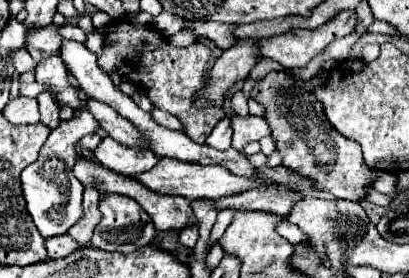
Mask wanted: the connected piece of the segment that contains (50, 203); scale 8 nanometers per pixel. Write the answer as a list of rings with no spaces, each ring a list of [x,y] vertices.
[[[85,109],[81,117],[73,117],[69,121],[61,121],[57,129],[51,131],[45,145],[39,151],[39,157],[35,163],[23,169],[21,183],[23,183],[23,197],[27,201],[27,211],[31,219],[35,221],[39,233],[43,237],[57,237],[65,235],[81,217],[81,197],[83,197],[83,183],[73,175],[73,163],[77,161],[75,143],[99,129],[99,123],[93,119],[93,115]]]

